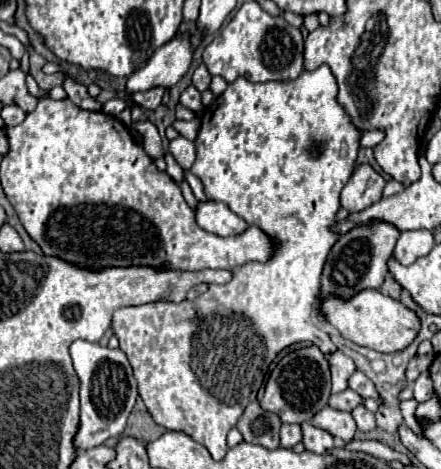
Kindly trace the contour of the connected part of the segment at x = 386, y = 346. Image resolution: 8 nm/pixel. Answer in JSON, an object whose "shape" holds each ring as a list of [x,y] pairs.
{"shape":[[[379,290],[359,292],[353,300],[337,300],[331,296],[329,300],[321,302],[319,308],[327,322],[333,324],[343,338],[383,354],[405,350],[417,338],[421,328],[421,320],[413,310],[403,306],[399,300],[393,300],[391,296],[381,294]]]}

